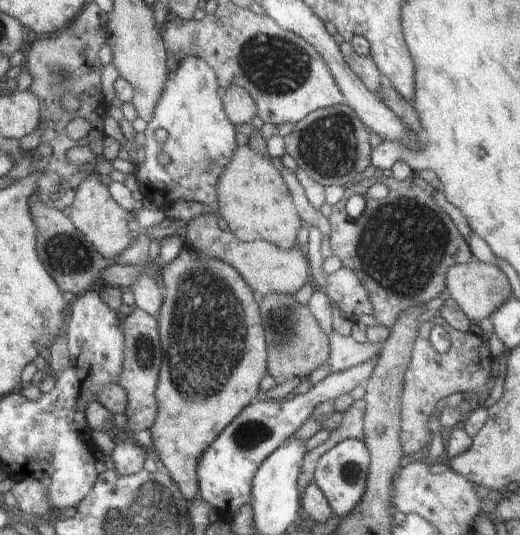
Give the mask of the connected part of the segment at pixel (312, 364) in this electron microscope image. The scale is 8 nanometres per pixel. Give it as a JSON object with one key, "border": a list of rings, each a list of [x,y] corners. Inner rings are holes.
{"border":[[[269,293],[261,298],[261,324],[268,337],[269,374],[277,385],[292,378],[305,380],[317,367],[328,362],[328,336],[308,305],[301,304],[295,296]]]}

